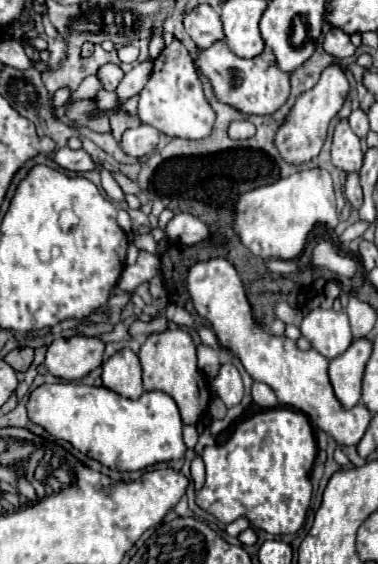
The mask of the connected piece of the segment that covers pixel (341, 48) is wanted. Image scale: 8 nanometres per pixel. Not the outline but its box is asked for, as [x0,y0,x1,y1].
[323,28,355,58]

